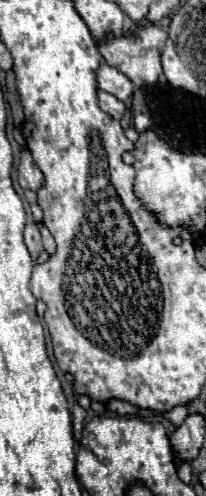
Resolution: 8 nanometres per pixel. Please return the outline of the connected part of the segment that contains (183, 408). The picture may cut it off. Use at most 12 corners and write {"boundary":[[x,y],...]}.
{"boundary":[[187,404],[175,406],[165,416],[177,428],[189,414]]}

